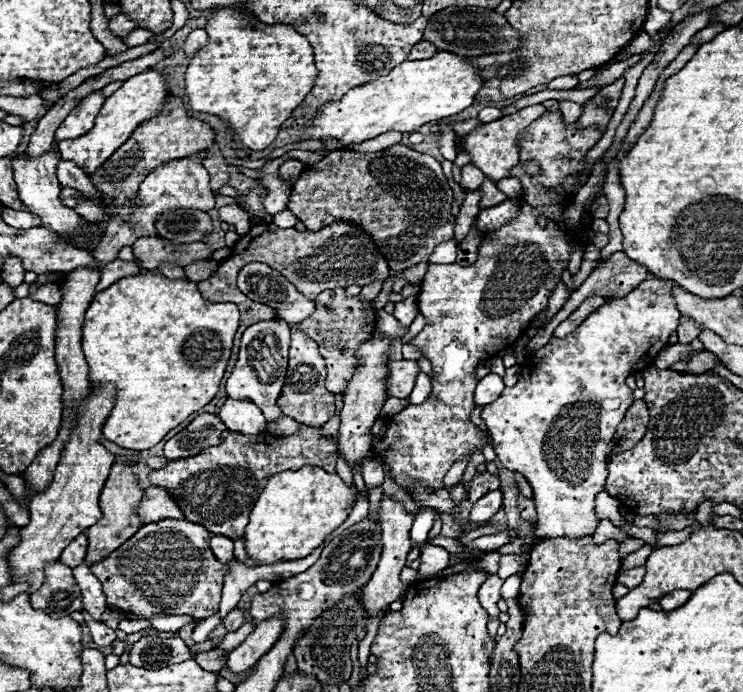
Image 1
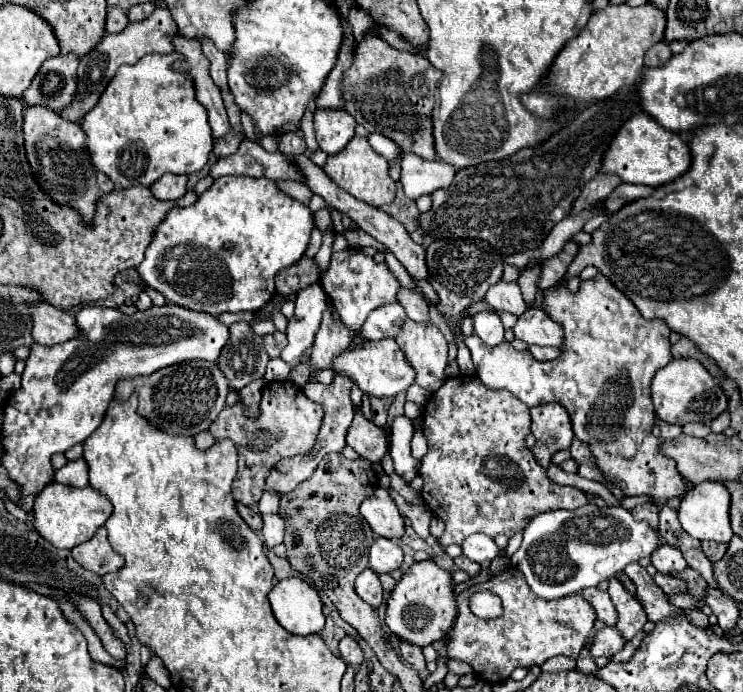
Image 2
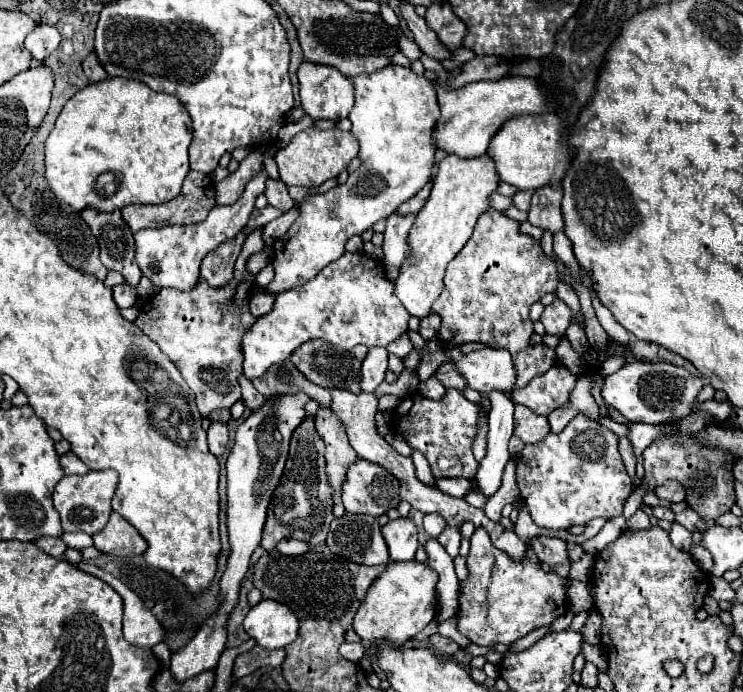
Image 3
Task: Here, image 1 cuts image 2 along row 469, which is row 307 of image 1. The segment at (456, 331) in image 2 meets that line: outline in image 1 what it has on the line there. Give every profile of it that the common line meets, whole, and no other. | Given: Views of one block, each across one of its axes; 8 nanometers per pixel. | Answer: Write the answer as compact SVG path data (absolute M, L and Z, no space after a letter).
M644 280L628 296L608 300L572 334L566 338L550 338L542 350L530 354L528 364L526 360L522 364L520 380L512 388L506 388L496 402L484 406L482 420L492 436L492 446L500 464L512 472L520 472L532 486L538 510L536 538L594 534L598 526L594 498L600 490L604 490L608 476L608 446L614 438L616 426L634 402L632 390L626 386L626 378L652 366L658 352L668 346L670 334L674 334L678 326L680 312L670 294L672 286L674 282L670 280Z

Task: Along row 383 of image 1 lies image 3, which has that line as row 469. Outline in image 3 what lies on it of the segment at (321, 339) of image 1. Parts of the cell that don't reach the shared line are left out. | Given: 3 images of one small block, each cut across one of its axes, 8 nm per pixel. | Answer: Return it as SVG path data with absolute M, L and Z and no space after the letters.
M322 406L320 412L314 416L314 420L316 420L316 430L326 444L328 484L332 488L334 502L338 502L342 494L342 482L346 478L346 472L358 460L358 454L350 448L342 422L334 416L330 408Z

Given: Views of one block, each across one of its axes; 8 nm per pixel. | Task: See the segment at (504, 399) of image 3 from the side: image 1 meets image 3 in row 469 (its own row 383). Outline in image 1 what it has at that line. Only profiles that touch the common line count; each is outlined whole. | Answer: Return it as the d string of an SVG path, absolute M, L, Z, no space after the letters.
M488 374L488 376L480 378L480 382L478 382L478 386L476 386L476 392L474 392L474 400L476 400L476 404L486 406L486 404L494 402L494 400L502 394L504 388L506 388L506 386L504 386L504 382L502 382L502 376L498 376L498 374Z

